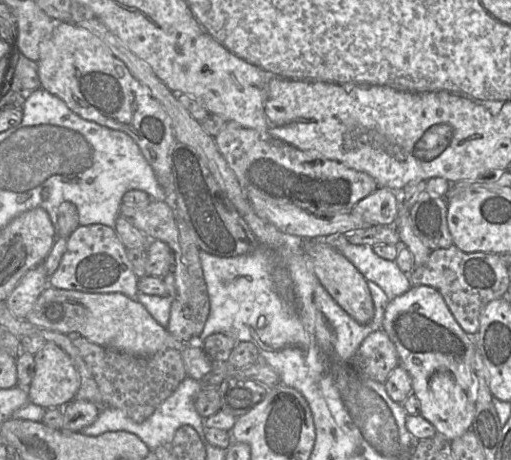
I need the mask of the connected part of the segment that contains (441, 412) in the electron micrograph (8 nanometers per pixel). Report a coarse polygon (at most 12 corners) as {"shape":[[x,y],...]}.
{"shape":[[412,286],[381,329],[419,414],[453,440],[486,389],[472,336]]}

